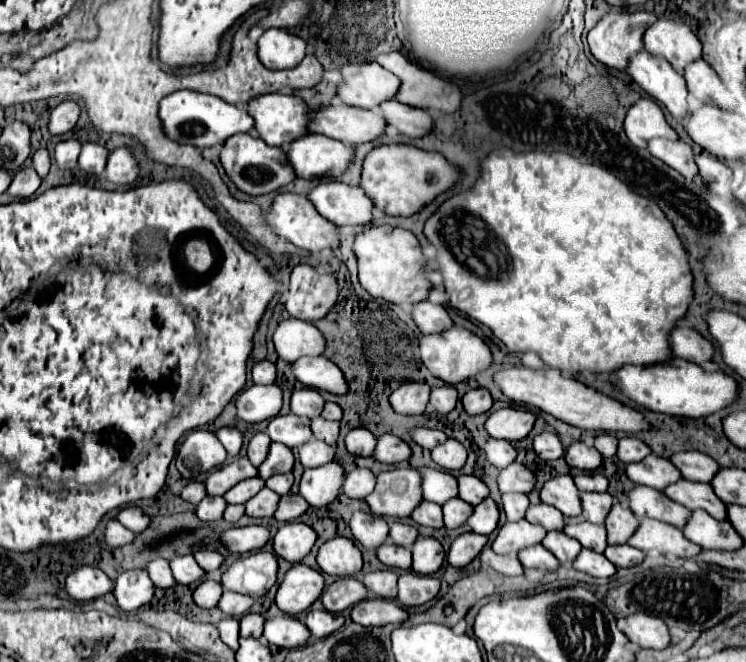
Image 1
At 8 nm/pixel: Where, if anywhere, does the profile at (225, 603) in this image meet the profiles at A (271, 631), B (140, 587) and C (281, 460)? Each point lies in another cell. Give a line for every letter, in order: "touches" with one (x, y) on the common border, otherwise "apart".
A: apart
B: apart
C: apart

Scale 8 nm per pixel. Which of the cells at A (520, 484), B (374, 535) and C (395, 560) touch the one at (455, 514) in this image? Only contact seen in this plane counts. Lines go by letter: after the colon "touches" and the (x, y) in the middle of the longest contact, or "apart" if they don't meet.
A: apart
B: apart
C: apart

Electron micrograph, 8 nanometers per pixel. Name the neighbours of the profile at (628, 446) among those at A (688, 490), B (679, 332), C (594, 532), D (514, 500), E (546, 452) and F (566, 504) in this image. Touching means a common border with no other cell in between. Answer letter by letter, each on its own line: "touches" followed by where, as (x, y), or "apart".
A: apart
B: apart
C: apart
D: apart
E: apart
F: apart

